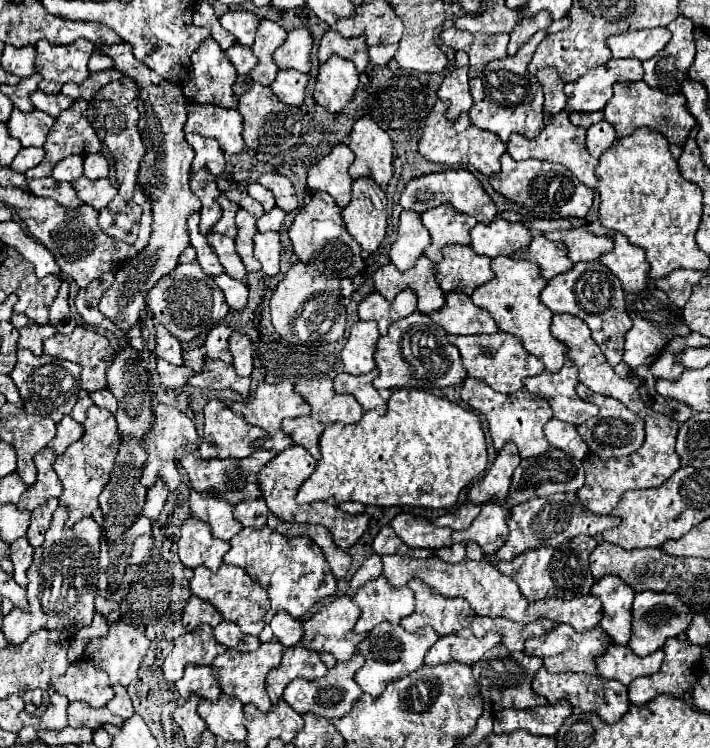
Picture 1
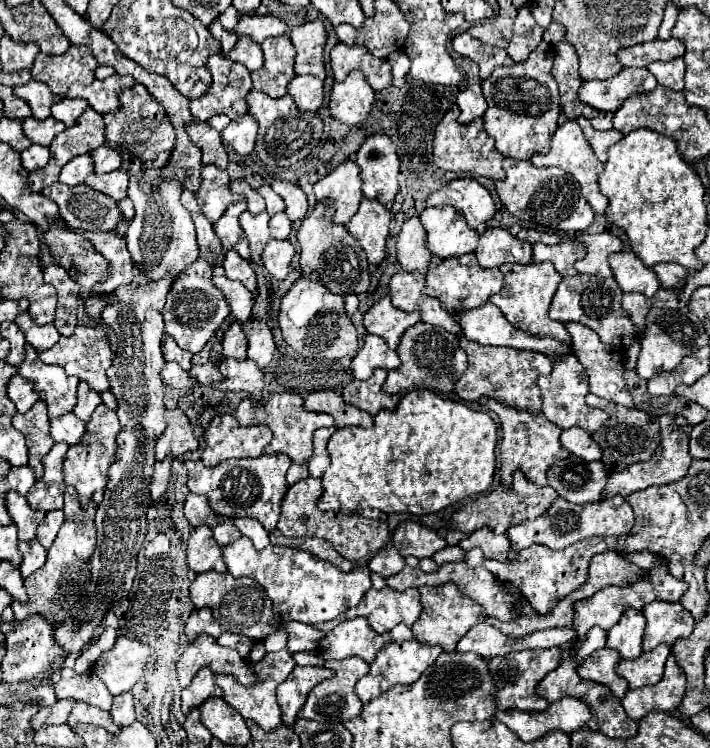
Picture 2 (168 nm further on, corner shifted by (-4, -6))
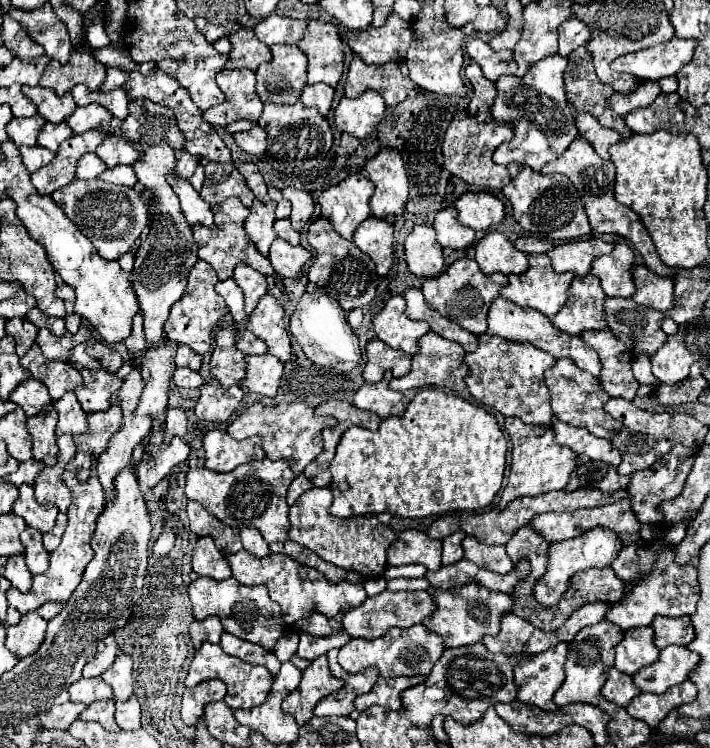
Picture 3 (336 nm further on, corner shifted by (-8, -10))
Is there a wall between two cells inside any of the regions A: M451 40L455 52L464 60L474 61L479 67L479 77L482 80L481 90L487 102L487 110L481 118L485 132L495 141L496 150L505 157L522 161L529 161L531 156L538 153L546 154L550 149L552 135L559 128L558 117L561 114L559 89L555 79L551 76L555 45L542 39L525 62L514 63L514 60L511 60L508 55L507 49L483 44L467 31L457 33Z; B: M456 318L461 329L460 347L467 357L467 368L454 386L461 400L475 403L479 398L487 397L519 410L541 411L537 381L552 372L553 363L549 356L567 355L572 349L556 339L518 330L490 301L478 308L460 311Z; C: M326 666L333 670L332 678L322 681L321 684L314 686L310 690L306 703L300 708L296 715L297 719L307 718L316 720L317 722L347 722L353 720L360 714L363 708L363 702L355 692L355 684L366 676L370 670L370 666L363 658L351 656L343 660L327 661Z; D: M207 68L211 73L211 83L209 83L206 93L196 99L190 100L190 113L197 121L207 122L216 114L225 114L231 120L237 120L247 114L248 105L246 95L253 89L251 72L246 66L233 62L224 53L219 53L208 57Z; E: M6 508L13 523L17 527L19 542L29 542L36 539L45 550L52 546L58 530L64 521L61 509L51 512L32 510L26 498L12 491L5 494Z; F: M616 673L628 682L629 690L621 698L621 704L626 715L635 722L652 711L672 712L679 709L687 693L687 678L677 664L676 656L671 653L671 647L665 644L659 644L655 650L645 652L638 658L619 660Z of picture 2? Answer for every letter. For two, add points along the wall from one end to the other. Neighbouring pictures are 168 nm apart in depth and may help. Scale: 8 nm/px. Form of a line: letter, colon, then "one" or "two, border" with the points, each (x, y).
A: two, border (515, 63), (508, 66), (497, 66), (482, 81)
B: two, border (460, 336), (481, 344), (511, 346), (517, 349), (539, 351), (548, 357)
C: one
D: one
E: two, border (47, 512), (36, 527), (35, 538)
F: two, border (670, 652), (666, 658), (662, 676), (657, 682), (629, 689)

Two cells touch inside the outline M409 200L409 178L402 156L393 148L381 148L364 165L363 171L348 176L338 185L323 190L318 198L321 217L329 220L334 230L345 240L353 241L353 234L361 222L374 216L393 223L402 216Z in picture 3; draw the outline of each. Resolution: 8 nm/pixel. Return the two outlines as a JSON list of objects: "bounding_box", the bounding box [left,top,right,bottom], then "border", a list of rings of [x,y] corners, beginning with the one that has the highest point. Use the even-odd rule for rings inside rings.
[{"bounding_box":[363,148,409,223],"border":[[[381,148],[380,152],[367,160],[363,172],[375,186],[374,194],[369,201],[372,216],[393,223],[397,217],[402,216],[409,200],[409,178],[402,156],[393,148]]]},{"bounding_box":[318,171,375,241],"border":[[[363,171],[353,173],[338,185],[322,191],[318,198],[321,217],[329,220],[340,237],[353,241],[356,228],[372,216],[369,201],[374,190],[375,186]]]}]

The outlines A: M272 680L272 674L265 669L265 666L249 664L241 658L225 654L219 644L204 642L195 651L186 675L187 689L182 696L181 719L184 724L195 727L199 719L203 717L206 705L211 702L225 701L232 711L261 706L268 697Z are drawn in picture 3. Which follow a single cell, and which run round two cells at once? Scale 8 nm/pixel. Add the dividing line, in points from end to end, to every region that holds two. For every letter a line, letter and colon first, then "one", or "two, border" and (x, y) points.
A: two, border (187, 688), (200, 681), (217, 678), (226, 687), (225, 700)

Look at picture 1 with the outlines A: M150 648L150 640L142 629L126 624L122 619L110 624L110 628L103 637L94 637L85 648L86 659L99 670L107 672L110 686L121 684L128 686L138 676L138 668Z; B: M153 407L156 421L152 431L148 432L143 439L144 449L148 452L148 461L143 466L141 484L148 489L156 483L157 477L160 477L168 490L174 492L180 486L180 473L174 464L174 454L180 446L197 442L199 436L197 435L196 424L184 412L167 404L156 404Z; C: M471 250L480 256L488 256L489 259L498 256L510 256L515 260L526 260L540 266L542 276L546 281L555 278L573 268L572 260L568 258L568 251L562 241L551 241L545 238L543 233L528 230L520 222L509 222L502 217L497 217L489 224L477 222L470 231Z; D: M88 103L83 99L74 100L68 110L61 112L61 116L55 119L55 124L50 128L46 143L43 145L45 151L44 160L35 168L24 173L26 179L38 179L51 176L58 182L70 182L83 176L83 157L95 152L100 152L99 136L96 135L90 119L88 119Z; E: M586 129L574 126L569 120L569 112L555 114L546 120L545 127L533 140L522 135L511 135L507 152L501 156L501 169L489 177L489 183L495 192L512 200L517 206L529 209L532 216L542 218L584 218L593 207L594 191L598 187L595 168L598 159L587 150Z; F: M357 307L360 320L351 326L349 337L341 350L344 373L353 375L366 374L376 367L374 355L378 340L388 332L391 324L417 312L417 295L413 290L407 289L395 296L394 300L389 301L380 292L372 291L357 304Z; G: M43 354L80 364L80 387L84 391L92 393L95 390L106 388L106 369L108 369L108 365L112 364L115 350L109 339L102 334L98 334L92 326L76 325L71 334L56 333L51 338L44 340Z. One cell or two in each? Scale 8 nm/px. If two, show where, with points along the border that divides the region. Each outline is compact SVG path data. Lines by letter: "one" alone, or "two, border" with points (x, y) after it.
A: one
B: one
C: two, border (534, 232), (530, 241), (523, 247), (520, 247), (512, 256)
D: two, border (83, 156), (78, 154), (66, 155), (53, 168), (51, 175)
E: two, border (507, 150), (516, 160), (534, 158), (560, 163), (593, 191)
F: two, border (360, 319), (371, 320), (381, 335)
G: one

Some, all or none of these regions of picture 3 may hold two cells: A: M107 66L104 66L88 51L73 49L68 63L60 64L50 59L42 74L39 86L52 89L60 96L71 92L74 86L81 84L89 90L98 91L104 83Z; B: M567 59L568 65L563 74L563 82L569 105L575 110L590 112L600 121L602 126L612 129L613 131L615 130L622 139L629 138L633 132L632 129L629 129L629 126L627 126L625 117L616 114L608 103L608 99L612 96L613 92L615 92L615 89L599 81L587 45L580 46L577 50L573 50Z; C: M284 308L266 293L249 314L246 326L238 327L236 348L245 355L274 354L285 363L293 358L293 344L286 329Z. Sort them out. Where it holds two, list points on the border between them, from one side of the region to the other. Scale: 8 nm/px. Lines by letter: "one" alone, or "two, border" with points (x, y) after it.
A: one
B: one
C: two, border (244, 326), (267, 345), (268, 352)

